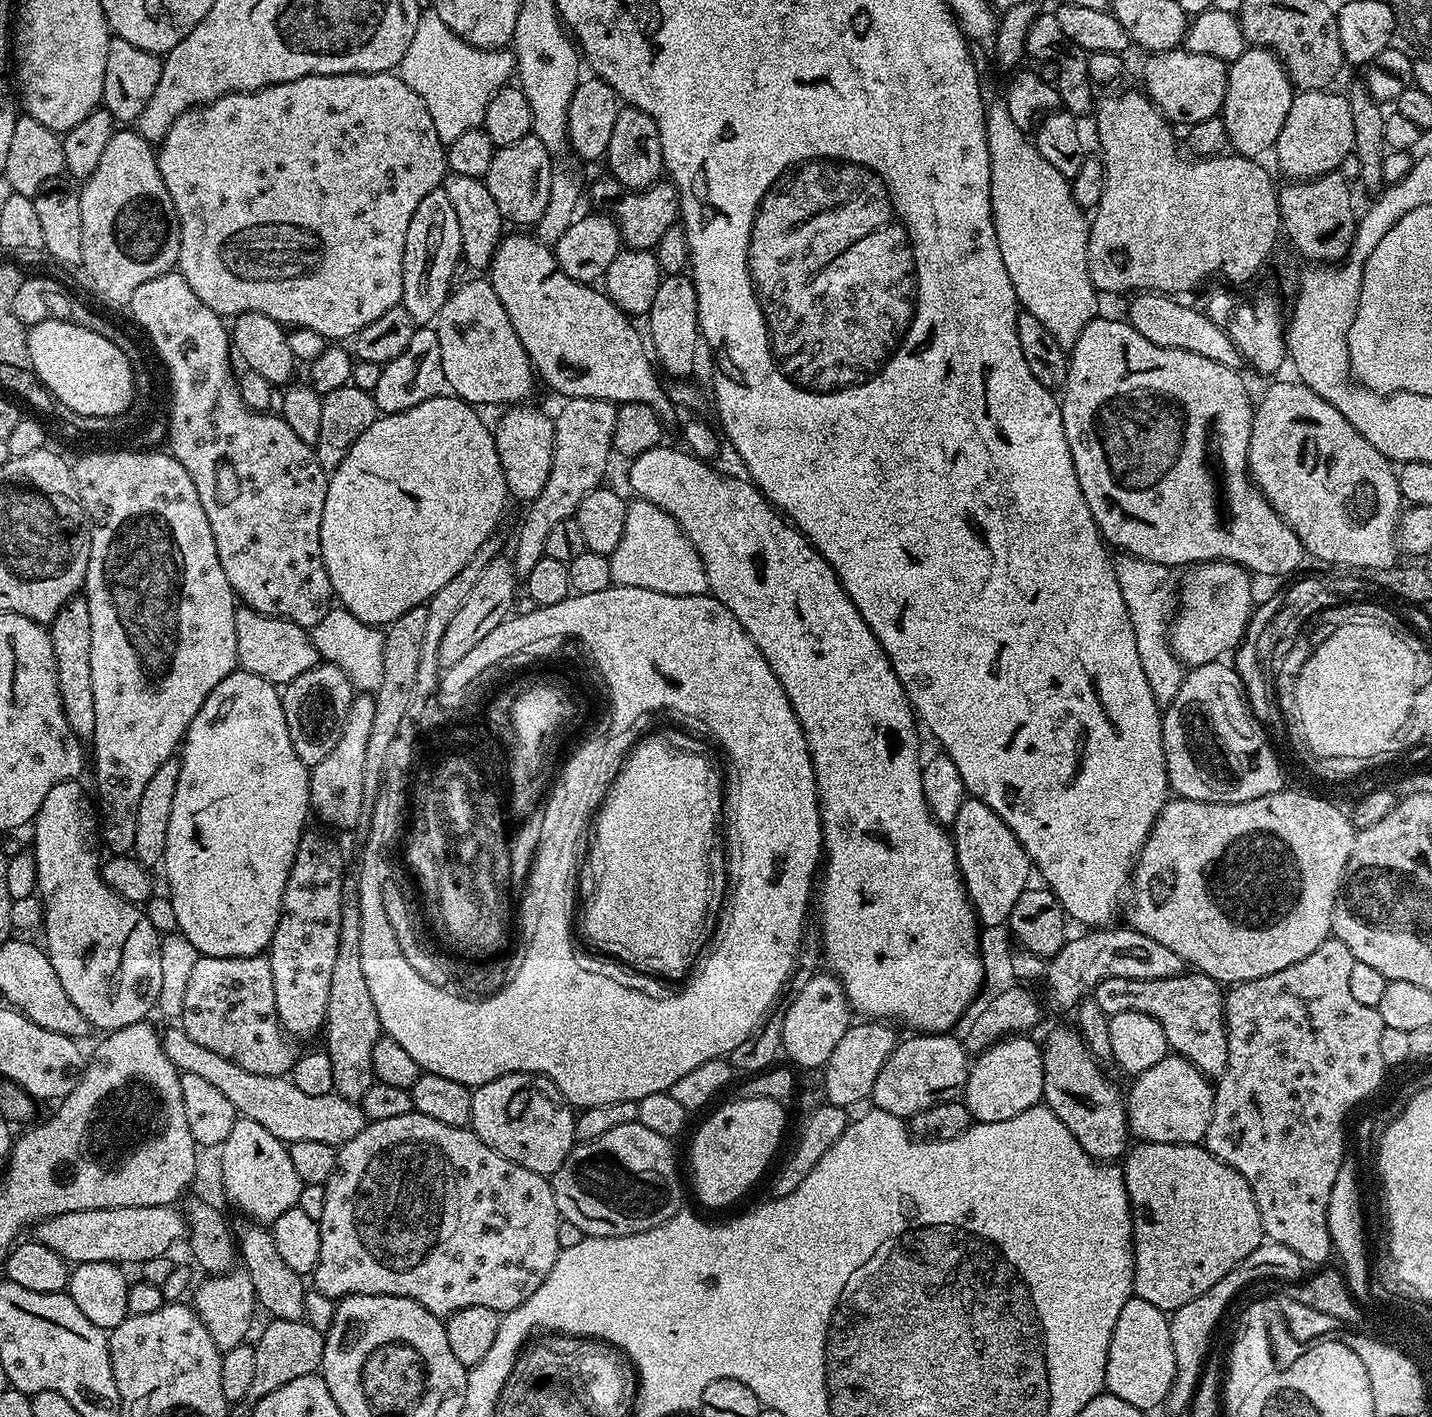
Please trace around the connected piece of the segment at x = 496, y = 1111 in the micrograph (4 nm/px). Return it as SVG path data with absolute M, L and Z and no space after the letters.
M508 1072L472 1088L472 1131L486 1146L539 1176L551 1178L566 1162L577 1143L576 1118L558 1086L539 1072Z

